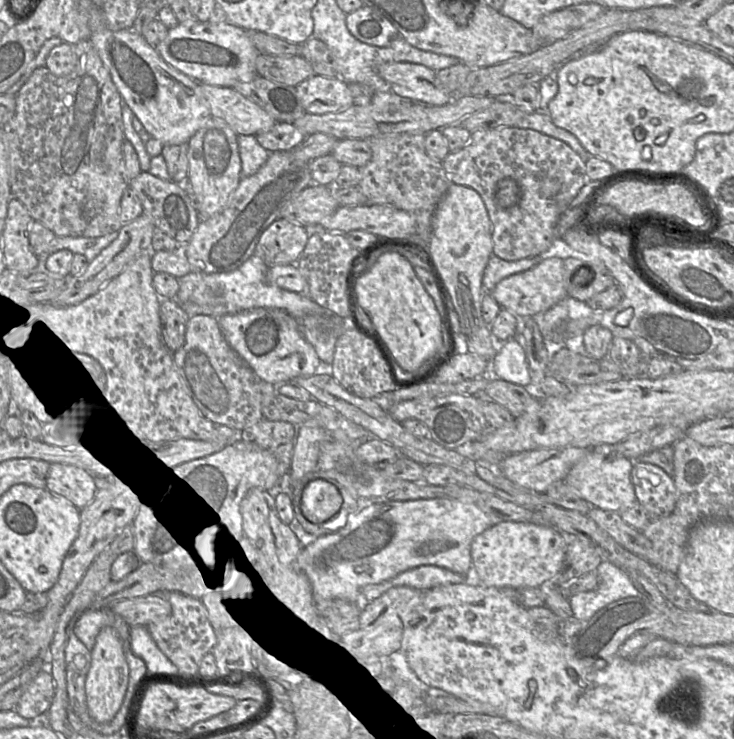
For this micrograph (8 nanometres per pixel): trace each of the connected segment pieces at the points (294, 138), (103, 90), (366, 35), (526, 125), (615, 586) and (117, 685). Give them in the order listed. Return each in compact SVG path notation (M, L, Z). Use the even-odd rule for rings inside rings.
M276 122L269 130L256 136L258 143L270 152L290 151L306 138L293 123Z
M90 40L80 41L74 45L71 45L71 47L72 47L73 52L75 53L75 68L71 74L69 74L68 76L64 76L64 77L56 77L47 68L39 67L33 71L33 73L29 77L29 79L26 81L26 83L21 87L21 89L15 95L15 100L16 100L15 114L7 123L5 123L2 126L2 141L6 147L6 151L7 151L9 185L10 185L10 191L12 194L12 198L16 198L24 205L24 207L27 209L32 221L42 224L44 227L46 227L51 232L53 232L56 237L83 236L86 238L100 238L100 237L104 237L104 236L112 234L112 233L117 233L118 230L121 228L120 223L119 223L120 201L121 201L121 197L124 194L125 190L127 188L129 188L129 179L126 177L125 172L124 172L124 157L123 157L123 170L111 170L104 163L104 151L105 151L106 146L111 141L121 141L122 143L124 143L124 141L126 140L125 135L124 135L124 125L123 125L123 117L122 117L123 102L122 102L121 95L119 94L116 86L114 85L108 70L104 66L97 50L95 49L95 47L91 43L91 41ZM71 205L76 205L80 209L81 215L84 218L84 220L86 221L86 228L83 231L82 235L75 235L74 233L72 233L70 223L64 217L63 208L64 207L71 207Z
M366 5L346 14L345 22L356 39L369 45L387 47L400 37L386 17Z
M536 111L526 113L524 117L518 121L514 127L522 129L533 129L548 136L554 137L565 142L584 160L590 156L586 149L581 145L579 140L567 130L556 126L545 111Z
M602 561L595 572L598 586L594 590L569 597L569 604L576 619L587 622L600 609L614 601L627 597L641 597L627 572L615 564Z
M113 627L102 628L91 651L91 665L85 683L87 707L93 720L106 723L116 716L124 701L129 679L130 669L117 631Z

